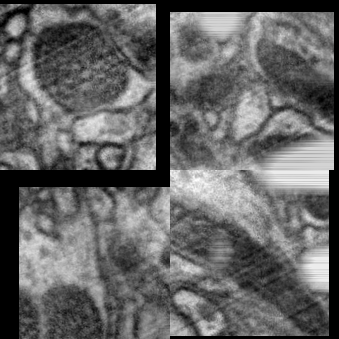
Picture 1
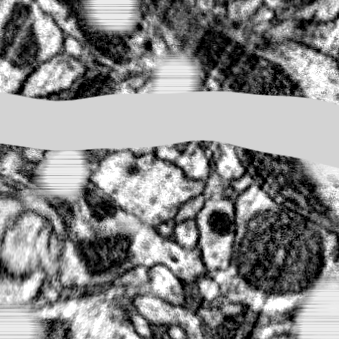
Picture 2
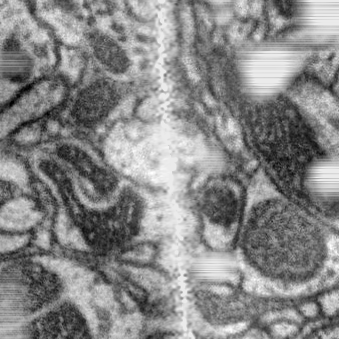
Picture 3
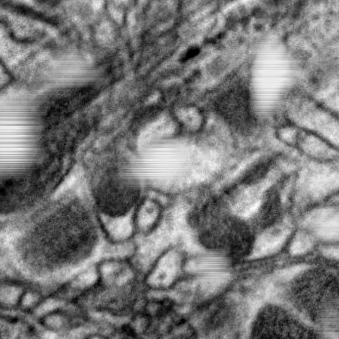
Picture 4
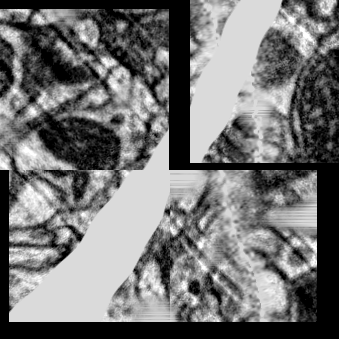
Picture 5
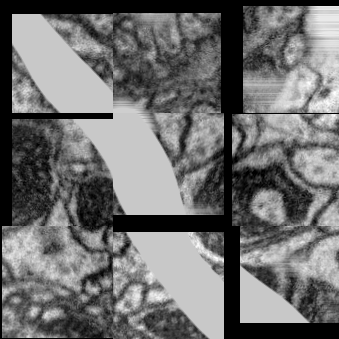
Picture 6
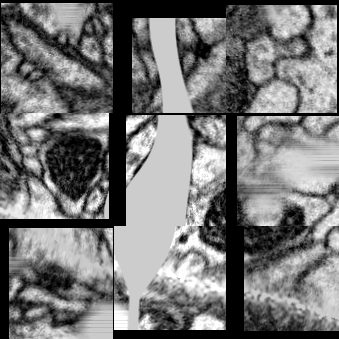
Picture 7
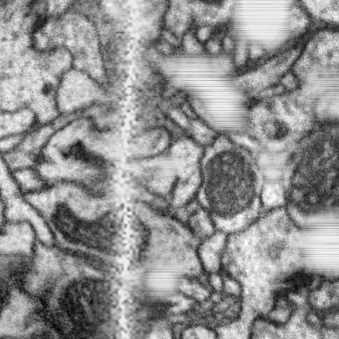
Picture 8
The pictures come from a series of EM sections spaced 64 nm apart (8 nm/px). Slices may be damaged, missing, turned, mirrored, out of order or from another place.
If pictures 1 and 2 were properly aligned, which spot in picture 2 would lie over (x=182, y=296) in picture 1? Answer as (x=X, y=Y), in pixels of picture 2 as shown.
(x=201, y=167)

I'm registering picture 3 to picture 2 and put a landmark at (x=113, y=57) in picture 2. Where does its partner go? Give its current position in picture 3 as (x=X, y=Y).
(x=109, y=69)

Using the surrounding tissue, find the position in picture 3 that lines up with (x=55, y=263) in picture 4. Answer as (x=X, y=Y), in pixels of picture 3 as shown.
(x=284, y=271)

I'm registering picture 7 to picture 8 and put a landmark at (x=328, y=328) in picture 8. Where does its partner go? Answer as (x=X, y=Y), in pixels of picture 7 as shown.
(x=13, y=323)

